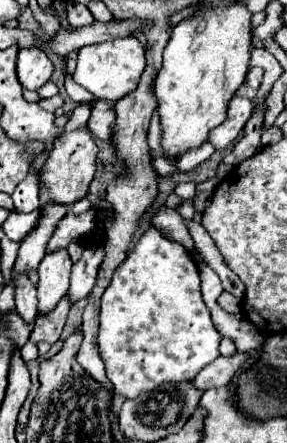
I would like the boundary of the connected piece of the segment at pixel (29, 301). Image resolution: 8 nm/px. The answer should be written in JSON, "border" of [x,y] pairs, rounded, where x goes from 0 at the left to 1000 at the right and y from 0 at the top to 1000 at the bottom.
{"border":[[[98,625],[56,630],[56,702],[105,734],[125,720],[125,648],[98,634]]]}

